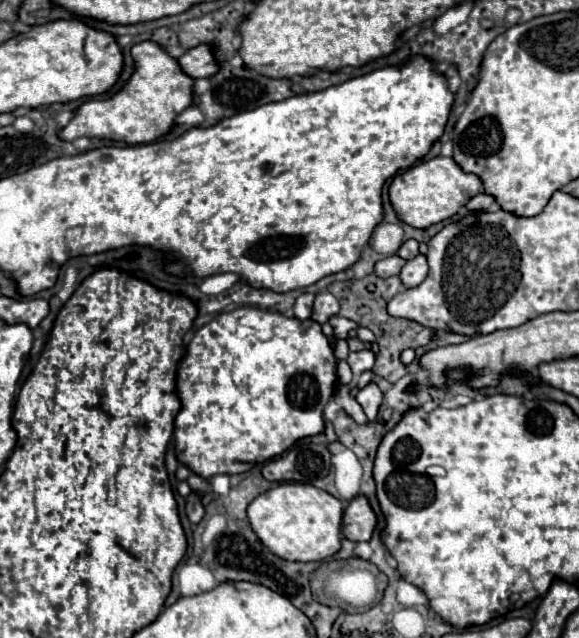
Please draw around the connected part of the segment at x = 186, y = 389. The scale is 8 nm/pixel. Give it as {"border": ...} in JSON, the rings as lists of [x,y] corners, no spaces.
{"border":[[[237,307],[219,313],[193,335],[177,369],[177,393],[181,399],[181,411],[175,417],[177,459],[203,479],[219,473],[245,473],[281,455],[295,441],[319,435],[323,431],[323,409],[335,393],[335,383],[333,347],[319,323],[311,319],[299,321],[259,307]]]}

